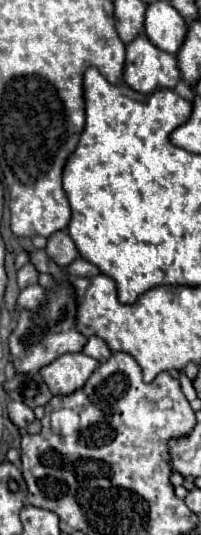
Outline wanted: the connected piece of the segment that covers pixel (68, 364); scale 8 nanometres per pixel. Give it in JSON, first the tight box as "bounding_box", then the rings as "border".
{"bounding_box":[41,352,99,396],"border":[[[83,352],[63,354],[45,366],[41,370],[41,376],[55,396],[71,394],[87,382],[87,378],[93,374],[93,370],[97,366],[99,366],[99,362],[91,360],[91,356],[87,356]]]}

